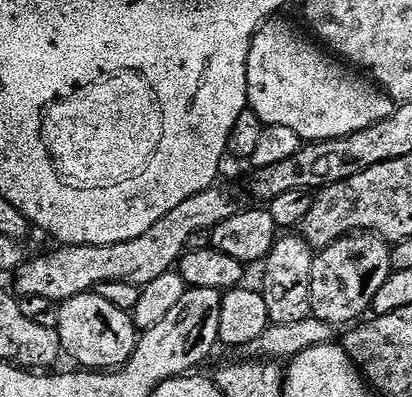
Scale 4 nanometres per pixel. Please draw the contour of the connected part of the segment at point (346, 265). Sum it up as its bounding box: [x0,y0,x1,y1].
[312,232,394,328]

